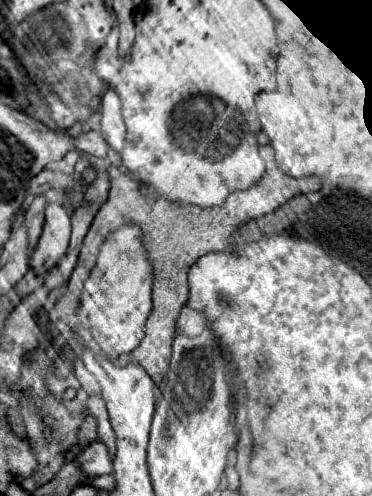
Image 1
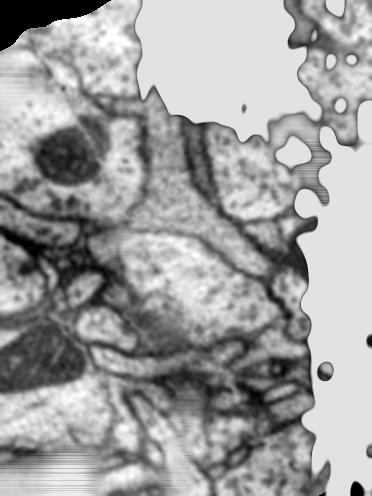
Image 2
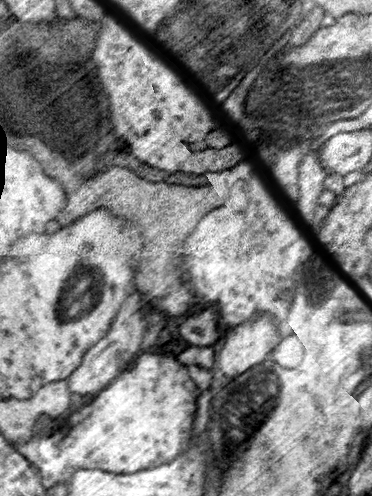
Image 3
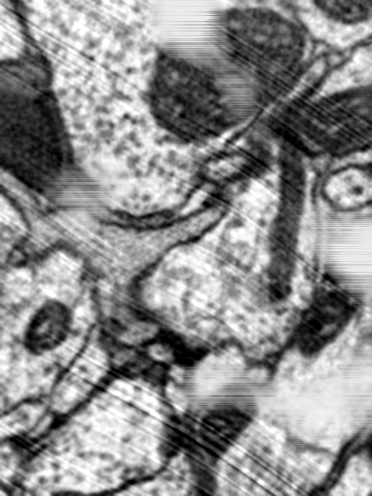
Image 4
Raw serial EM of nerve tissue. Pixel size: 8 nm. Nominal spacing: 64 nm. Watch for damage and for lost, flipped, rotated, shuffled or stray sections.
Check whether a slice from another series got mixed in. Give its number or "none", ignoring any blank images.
none

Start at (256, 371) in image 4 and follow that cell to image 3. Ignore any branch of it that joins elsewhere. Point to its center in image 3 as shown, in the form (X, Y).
(289, 351)

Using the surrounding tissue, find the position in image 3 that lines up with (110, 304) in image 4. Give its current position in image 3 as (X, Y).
(139, 275)

